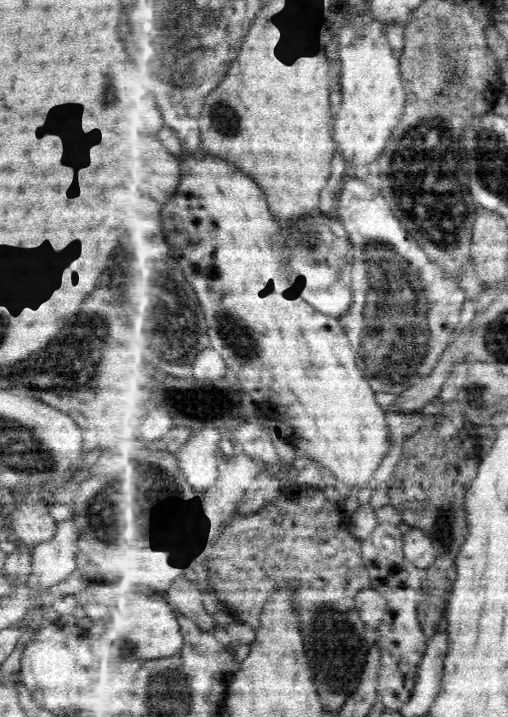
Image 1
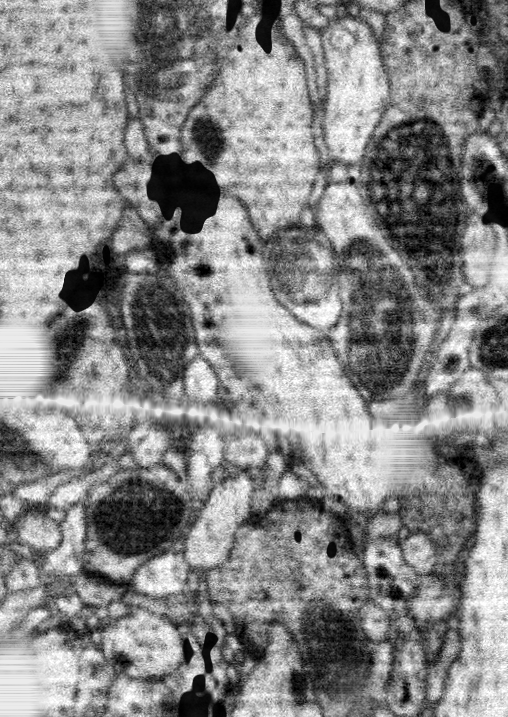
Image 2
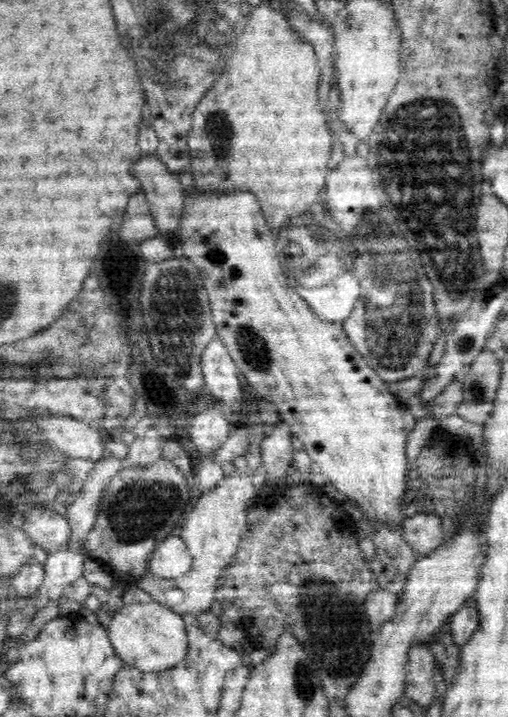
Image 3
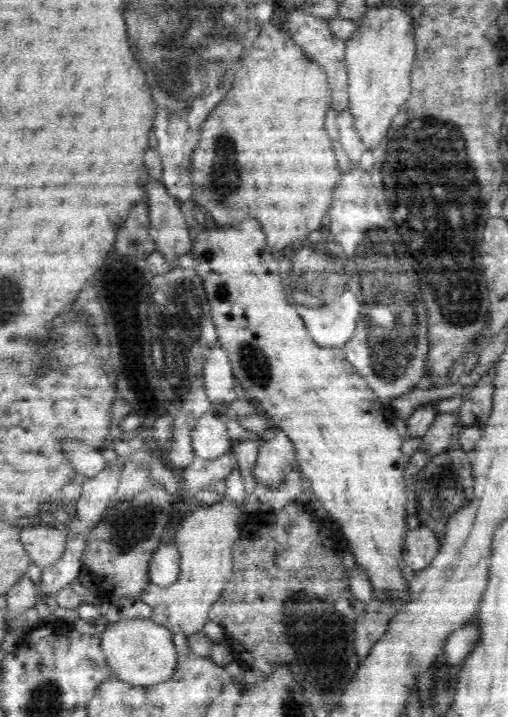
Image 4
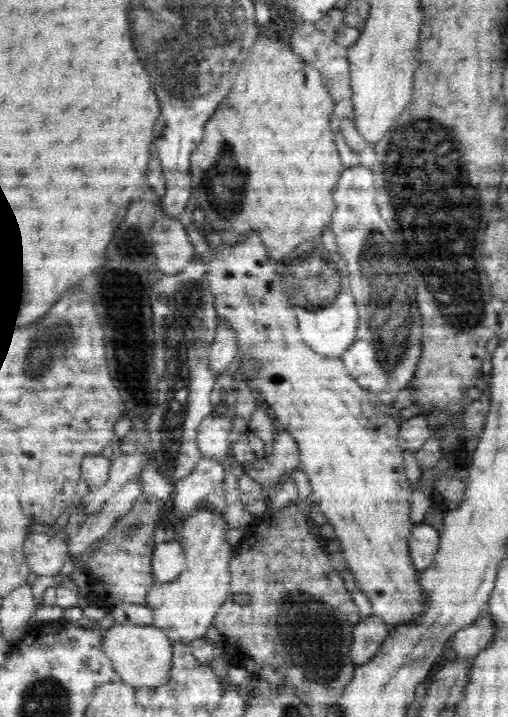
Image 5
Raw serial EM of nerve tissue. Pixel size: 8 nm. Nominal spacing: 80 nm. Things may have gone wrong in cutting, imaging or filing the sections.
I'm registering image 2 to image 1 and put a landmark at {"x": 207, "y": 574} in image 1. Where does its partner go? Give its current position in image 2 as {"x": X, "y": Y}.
{"x": 209, "y": 583}

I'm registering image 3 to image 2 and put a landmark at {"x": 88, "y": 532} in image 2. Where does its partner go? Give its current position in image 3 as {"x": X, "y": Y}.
{"x": 93, "y": 518}

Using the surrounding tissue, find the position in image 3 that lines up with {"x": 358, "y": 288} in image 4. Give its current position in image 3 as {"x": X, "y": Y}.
{"x": 357, "y": 271}

